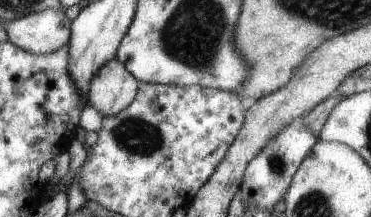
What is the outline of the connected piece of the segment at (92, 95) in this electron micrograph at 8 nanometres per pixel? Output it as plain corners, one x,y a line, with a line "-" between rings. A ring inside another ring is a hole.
116,58
111,59
92,76
86,100
102,118
112,117
133,100
138,83

